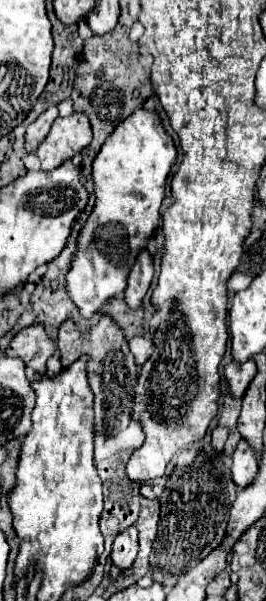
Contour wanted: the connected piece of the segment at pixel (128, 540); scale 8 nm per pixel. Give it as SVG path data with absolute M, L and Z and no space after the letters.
M130 526L116 536L110 558L112 558L114 566L124 572L126 568L130 568L130 564L134 564L136 554L138 554L138 530L134 526Z

